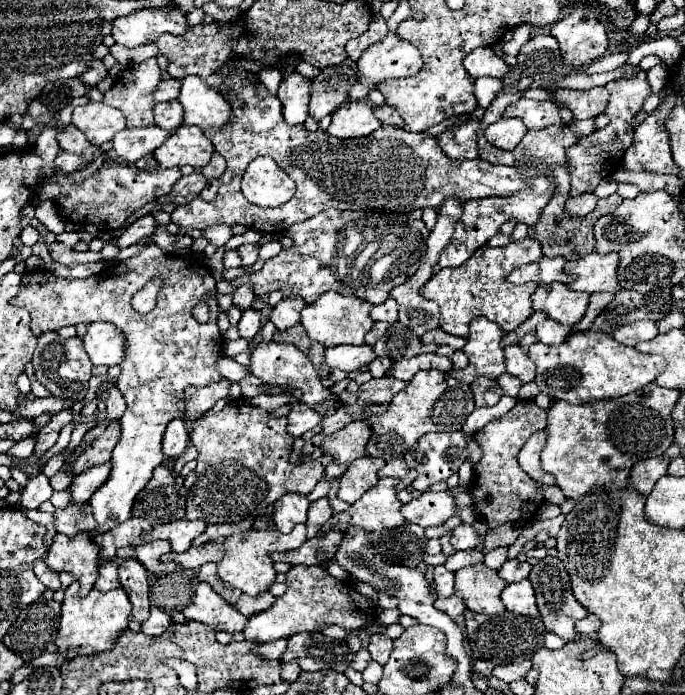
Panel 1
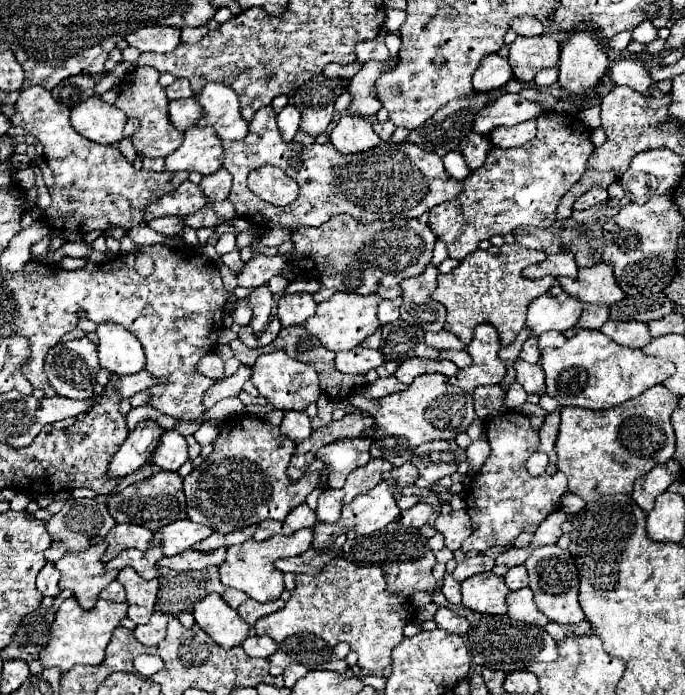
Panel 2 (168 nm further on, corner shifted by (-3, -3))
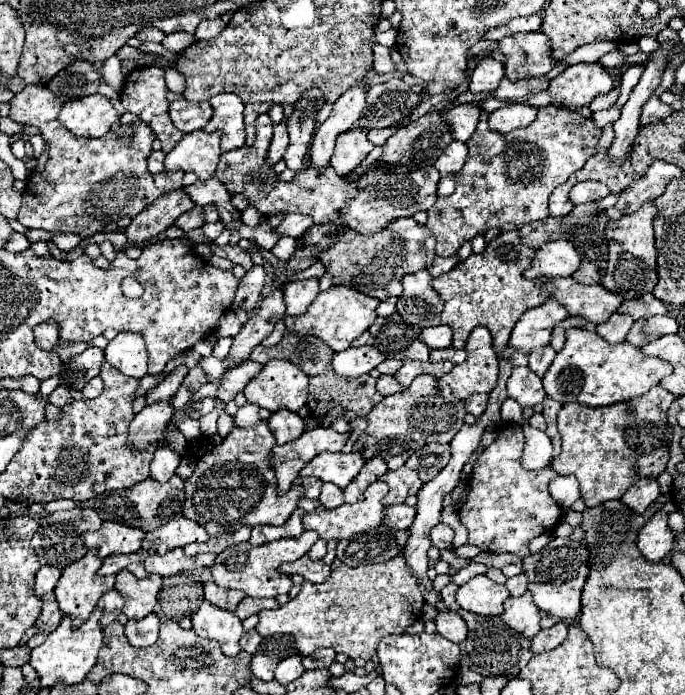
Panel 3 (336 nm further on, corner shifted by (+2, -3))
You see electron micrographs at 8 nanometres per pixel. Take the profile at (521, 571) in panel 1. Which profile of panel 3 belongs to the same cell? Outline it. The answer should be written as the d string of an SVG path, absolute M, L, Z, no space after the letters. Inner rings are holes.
M520 573L520 575L514 575L514 577L508 577L508 581L506 581L506 587L508 587L508 591L510 591L510 595L514 595L514 597L518 597L518 595L524 595L526 591L528 591L528 579L526 579L526 575L524 573Z

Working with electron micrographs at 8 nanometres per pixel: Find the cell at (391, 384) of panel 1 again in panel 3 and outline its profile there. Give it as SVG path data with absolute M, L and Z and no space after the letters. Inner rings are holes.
M380 375L378 381L376 381L376 389L378 389L380 395L386 397L386 395L394 395L394 393L402 391L404 387L392 375Z

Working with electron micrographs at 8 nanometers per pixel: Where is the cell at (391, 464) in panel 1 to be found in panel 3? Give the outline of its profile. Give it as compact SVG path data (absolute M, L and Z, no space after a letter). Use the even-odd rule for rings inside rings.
M402 465L396 471L384 473L380 477L380 481L388 483L388 487L390 487L390 491L386 493L386 497L382 499L382 503L386 507L396 505L396 503L404 503L406 497L416 495L420 491L420 487L422 487L422 481L418 479L418 473L412 471L412 469L408 469L406 465Z

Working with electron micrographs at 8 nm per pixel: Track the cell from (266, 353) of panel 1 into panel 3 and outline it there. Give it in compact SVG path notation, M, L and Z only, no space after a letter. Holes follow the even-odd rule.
M270 359L244 389L246 401L268 411L298 411L308 399L308 377L290 361Z

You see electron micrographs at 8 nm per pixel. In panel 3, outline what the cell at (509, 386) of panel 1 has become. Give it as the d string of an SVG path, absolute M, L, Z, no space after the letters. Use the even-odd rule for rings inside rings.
M506 399L504 403L502 403L502 409L500 409L500 417L504 419L504 421L510 421L510 423L524 423L524 413L522 413L522 407L518 405L518 401L514 401L514 399Z

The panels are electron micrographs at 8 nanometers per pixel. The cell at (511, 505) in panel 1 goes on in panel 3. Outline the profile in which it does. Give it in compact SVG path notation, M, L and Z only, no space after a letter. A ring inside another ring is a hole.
M502 425L494 443L488 445L474 463L468 479L468 497L458 517L468 529L468 543L482 551L512 553L520 559L528 555L528 541L536 535L552 531L562 517L562 507L552 499L548 485L558 473L552 467L542 471L526 471L520 465L524 449L522 425Z

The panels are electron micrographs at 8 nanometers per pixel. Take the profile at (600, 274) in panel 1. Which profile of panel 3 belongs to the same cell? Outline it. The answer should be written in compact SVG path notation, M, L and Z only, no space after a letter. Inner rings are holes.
M572 277L548 279L546 289L570 311L570 315L580 315L592 325L608 321L610 315L622 305L622 297L610 293L600 283L582 285Z

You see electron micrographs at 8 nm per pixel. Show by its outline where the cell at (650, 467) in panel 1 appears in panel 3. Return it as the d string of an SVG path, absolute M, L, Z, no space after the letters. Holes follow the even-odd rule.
M642 477L624 493L622 501L636 513L644 513L650 507L650 503L658 499L660 493L660 485L654 477Z

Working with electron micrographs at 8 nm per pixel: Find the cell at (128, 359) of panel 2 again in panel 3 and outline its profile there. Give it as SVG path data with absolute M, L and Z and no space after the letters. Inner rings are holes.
M118 333L108 347L104 349L106 363L110 363L114 369L128 377L142 379L148 371L148 359L146 359L146 347L144 339L138 333Z

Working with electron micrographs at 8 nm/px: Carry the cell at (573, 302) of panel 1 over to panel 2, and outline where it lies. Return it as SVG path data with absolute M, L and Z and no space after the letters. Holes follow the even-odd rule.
M555 285L529 305L525 327L529 331L529 337L539 337L545 331L563 333L579 321L581 311L583 303L567 297L567 293Z

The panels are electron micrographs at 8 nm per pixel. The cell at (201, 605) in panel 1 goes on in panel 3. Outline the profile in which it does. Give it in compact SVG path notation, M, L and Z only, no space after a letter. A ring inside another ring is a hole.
M202 601L198 611L192 615L192 629L200 637L218 641L224 655L240 653L238 641L244 635L244 631L242 621L234 613L218 609L218 605L210 605L210 601Z

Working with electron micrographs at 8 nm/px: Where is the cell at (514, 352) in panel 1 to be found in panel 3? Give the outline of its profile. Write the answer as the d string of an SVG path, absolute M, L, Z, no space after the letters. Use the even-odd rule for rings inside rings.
M514 367L508 379L508 395L522 407L534 407L544 401L542 379L530 367Z

